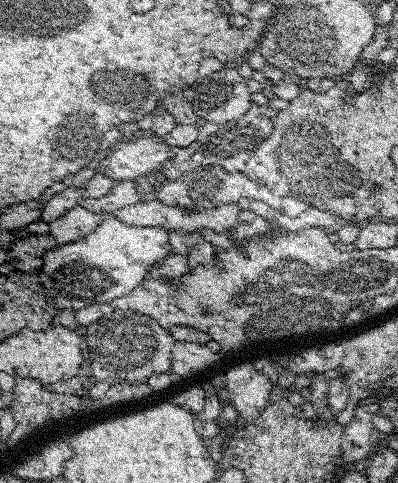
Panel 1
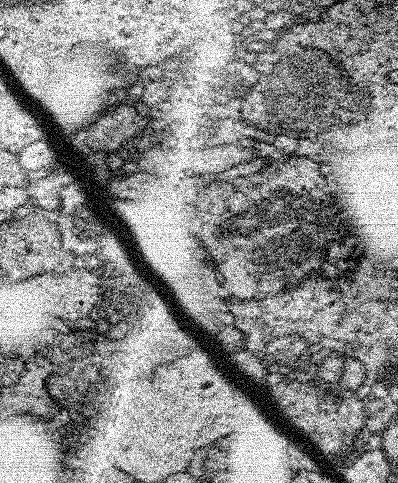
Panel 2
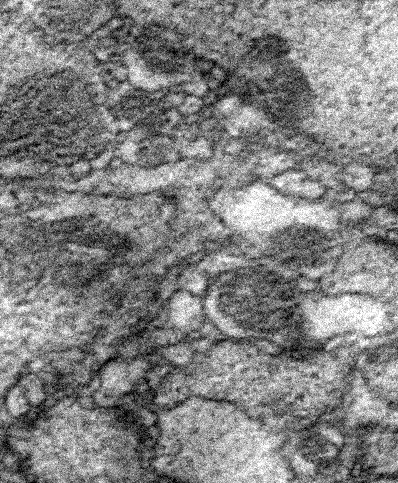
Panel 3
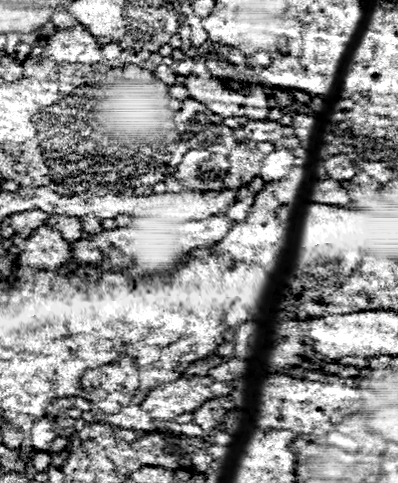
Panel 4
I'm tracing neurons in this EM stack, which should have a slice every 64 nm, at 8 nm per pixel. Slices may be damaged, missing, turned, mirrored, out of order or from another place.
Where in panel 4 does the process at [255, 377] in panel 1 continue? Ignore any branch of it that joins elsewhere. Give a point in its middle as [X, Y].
[166, 401]

